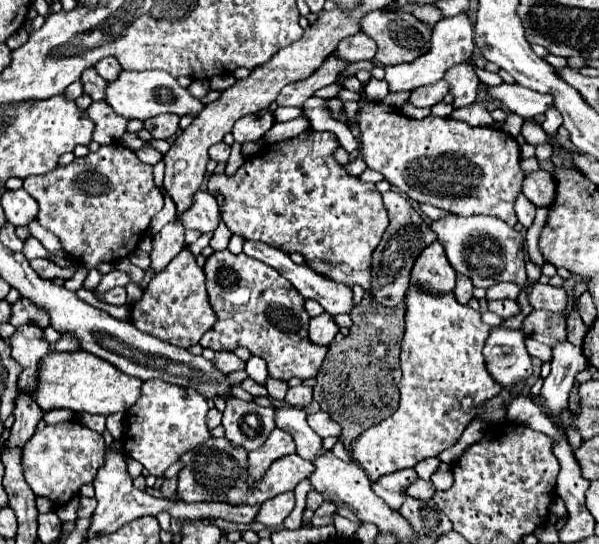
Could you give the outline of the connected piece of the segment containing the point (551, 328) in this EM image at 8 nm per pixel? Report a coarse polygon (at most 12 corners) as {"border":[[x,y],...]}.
{"border":[[532,311],[522,329],[554,347],[567,339],[564,313]]}

